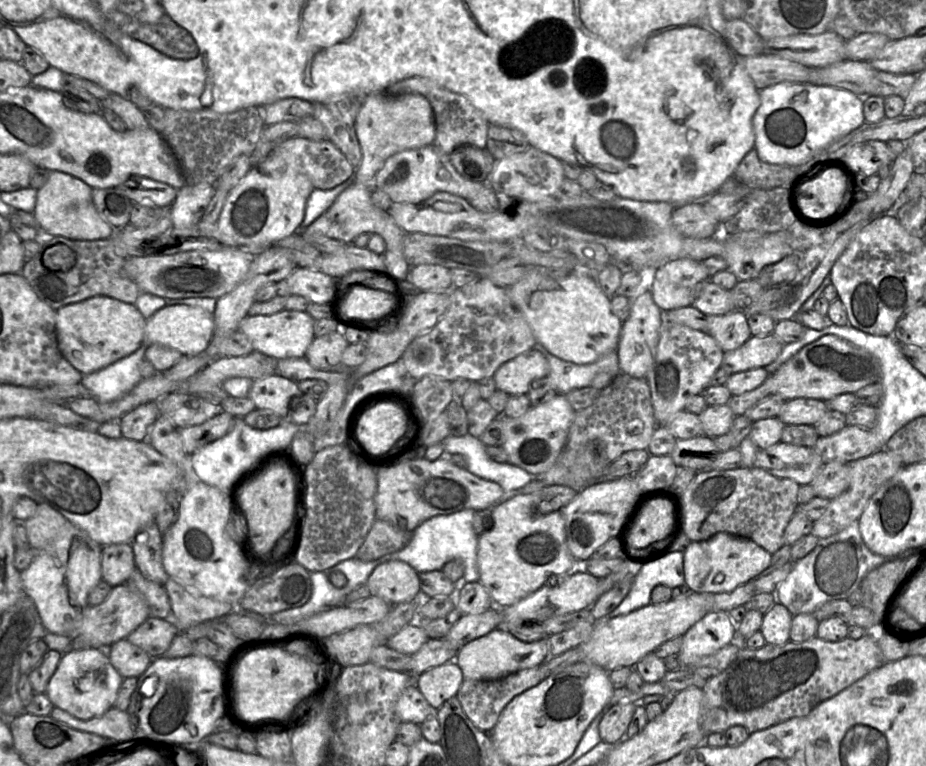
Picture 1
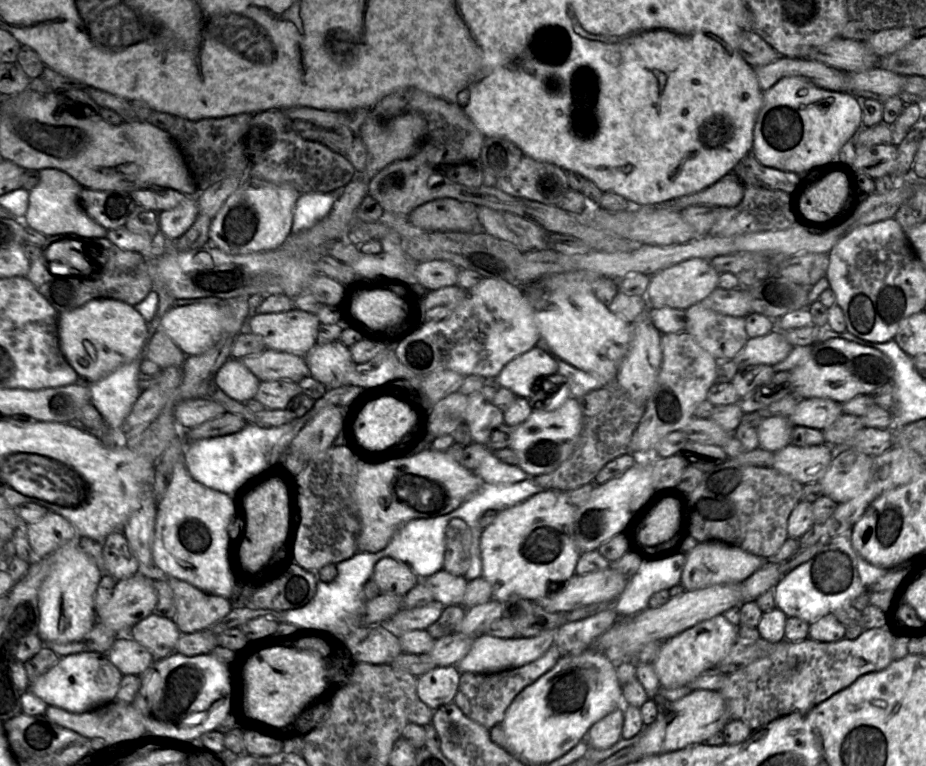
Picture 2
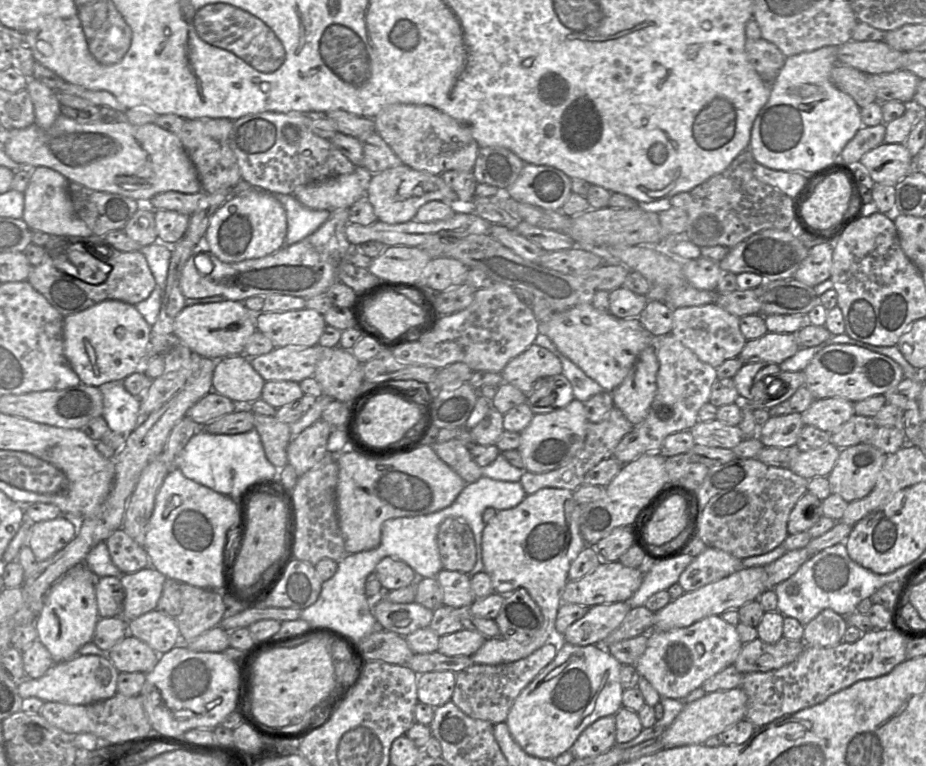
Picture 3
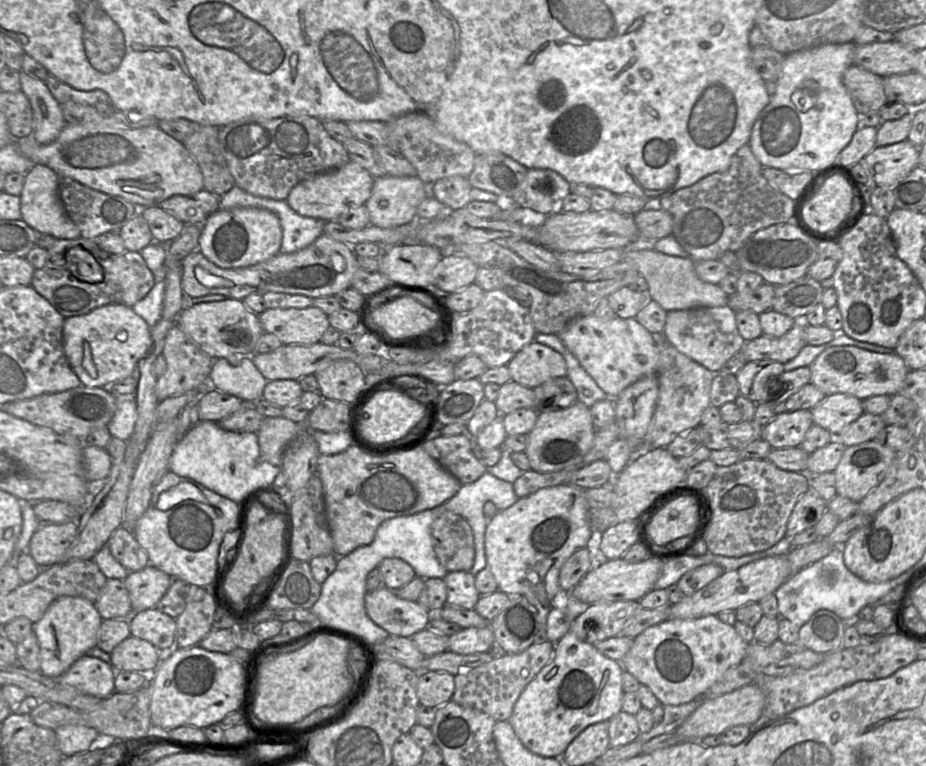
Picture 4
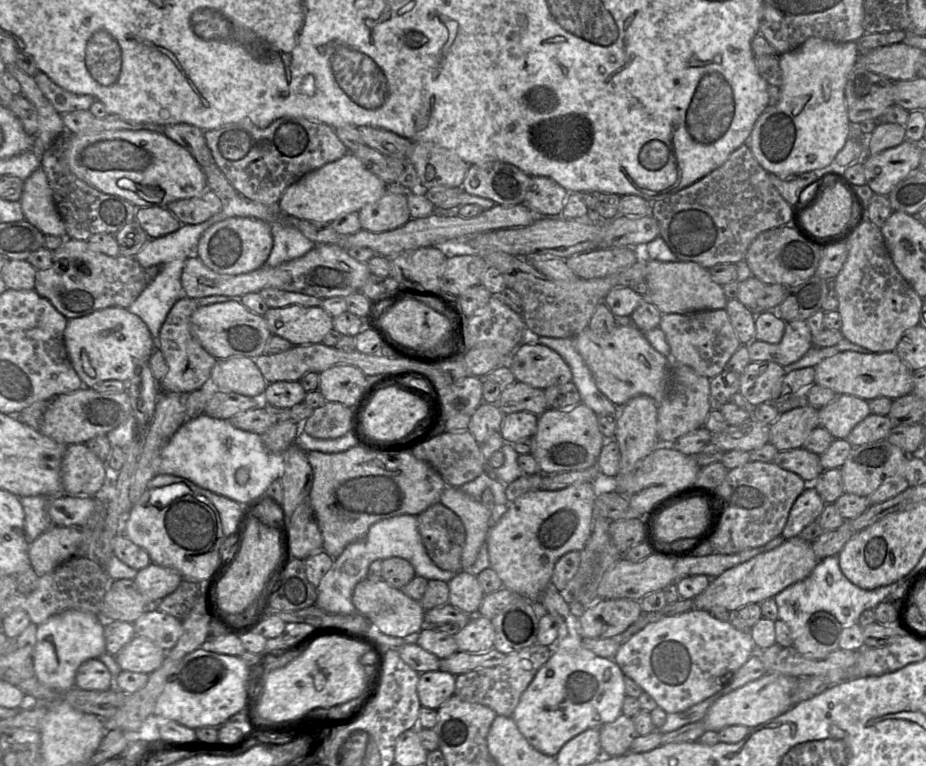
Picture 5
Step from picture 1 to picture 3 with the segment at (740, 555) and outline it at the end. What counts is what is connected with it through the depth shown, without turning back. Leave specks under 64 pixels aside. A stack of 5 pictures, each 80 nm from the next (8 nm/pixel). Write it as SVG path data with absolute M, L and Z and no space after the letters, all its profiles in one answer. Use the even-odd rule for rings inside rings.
M706 548L681 573L678 584L684 592L692 592L745 569L743 559L716 548Z

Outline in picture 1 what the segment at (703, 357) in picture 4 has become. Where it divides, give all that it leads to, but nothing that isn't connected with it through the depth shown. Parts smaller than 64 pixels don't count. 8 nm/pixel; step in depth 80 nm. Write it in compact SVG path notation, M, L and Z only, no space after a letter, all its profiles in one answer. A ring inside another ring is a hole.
M734 310L724 315L707 316L708 331L724 352L742 346L752 334L747 315L741 310Z

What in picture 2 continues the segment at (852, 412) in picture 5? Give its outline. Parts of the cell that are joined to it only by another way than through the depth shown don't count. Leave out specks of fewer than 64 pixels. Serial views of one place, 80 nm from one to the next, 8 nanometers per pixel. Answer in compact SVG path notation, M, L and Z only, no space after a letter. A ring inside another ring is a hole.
M802 399L789 416L794 426L824 430L843 414L841 404L831 399Z

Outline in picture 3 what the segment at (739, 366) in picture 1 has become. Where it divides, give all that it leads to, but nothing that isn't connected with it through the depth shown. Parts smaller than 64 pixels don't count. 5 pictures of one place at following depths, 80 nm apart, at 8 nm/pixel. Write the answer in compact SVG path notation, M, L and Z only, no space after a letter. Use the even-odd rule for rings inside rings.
M767 332L757 339L746 341L738 358L743 364L768 362L779 365L799 348L796 333Z

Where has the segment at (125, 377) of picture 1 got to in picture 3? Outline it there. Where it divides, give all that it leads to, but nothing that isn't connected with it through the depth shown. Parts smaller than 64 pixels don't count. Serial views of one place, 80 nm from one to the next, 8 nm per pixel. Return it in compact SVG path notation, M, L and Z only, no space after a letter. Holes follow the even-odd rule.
M122 382L99 386L103 394L102 417L113 432L128 435L141 420L140 398L131 395Z

